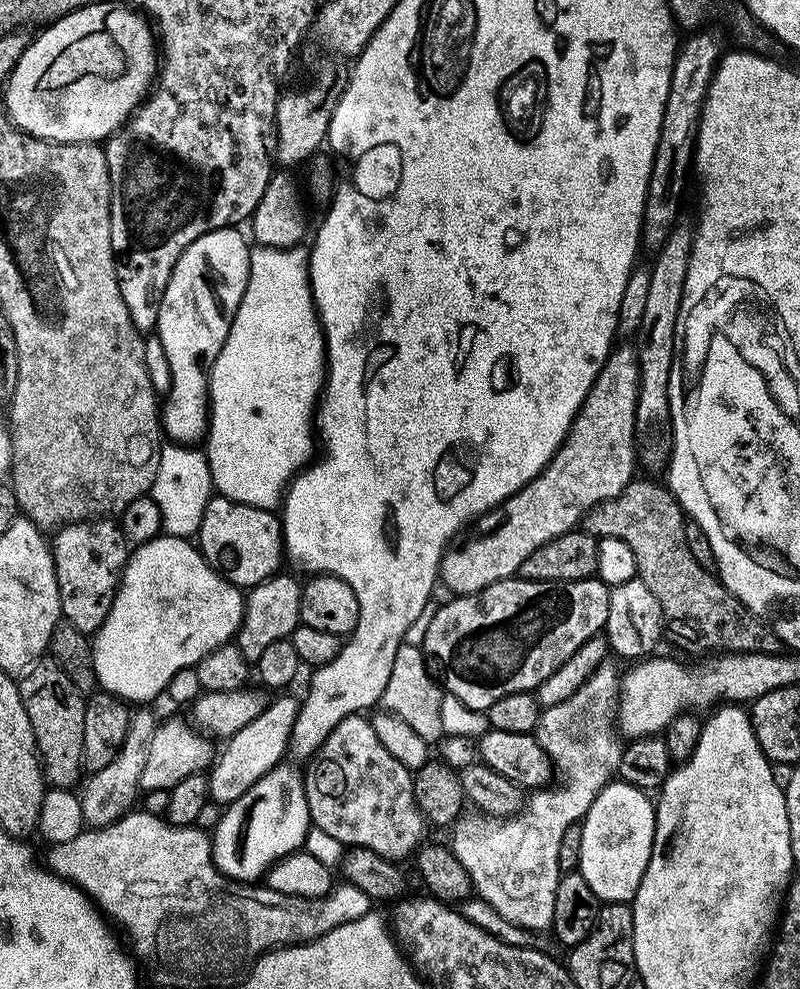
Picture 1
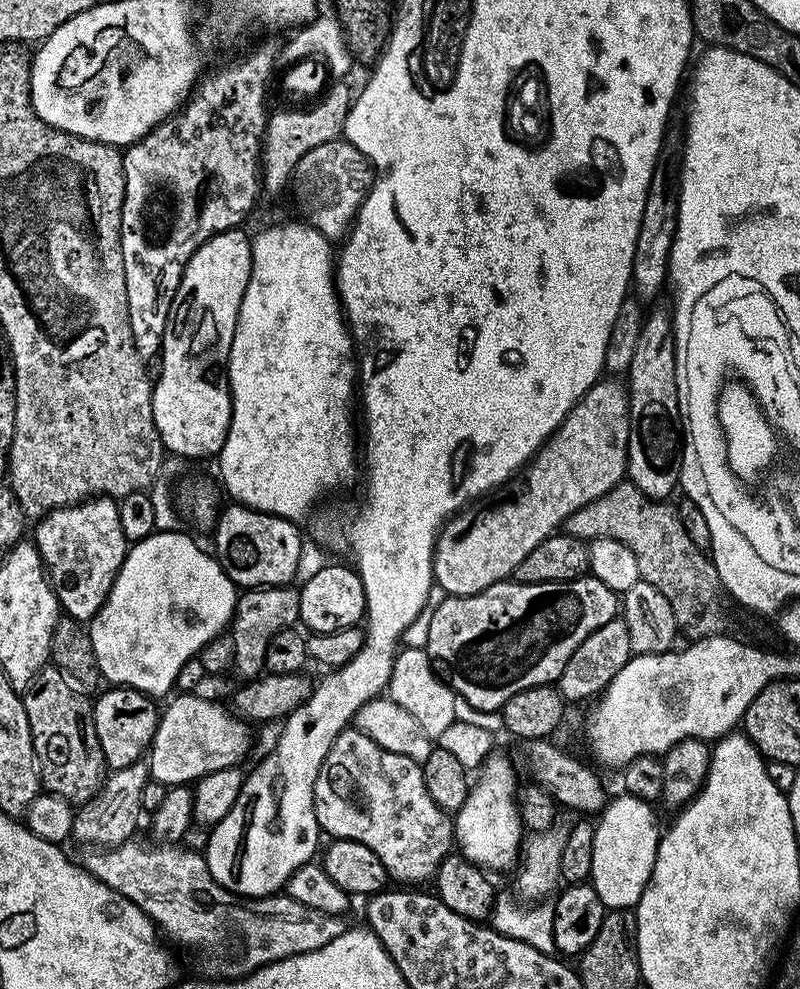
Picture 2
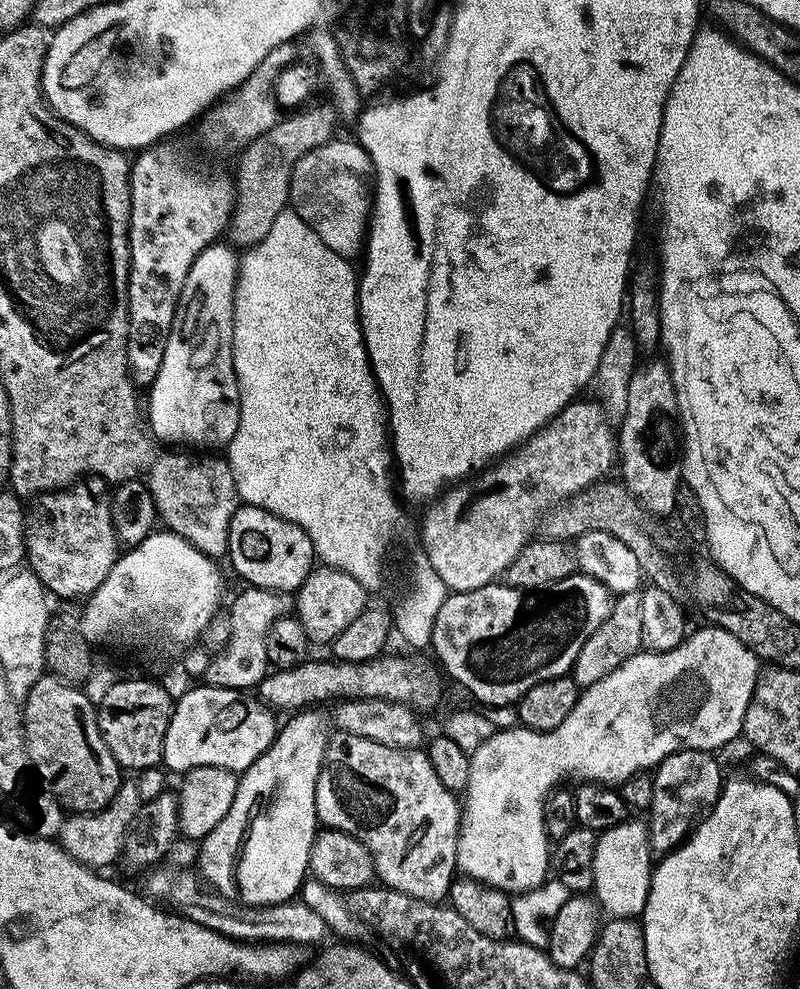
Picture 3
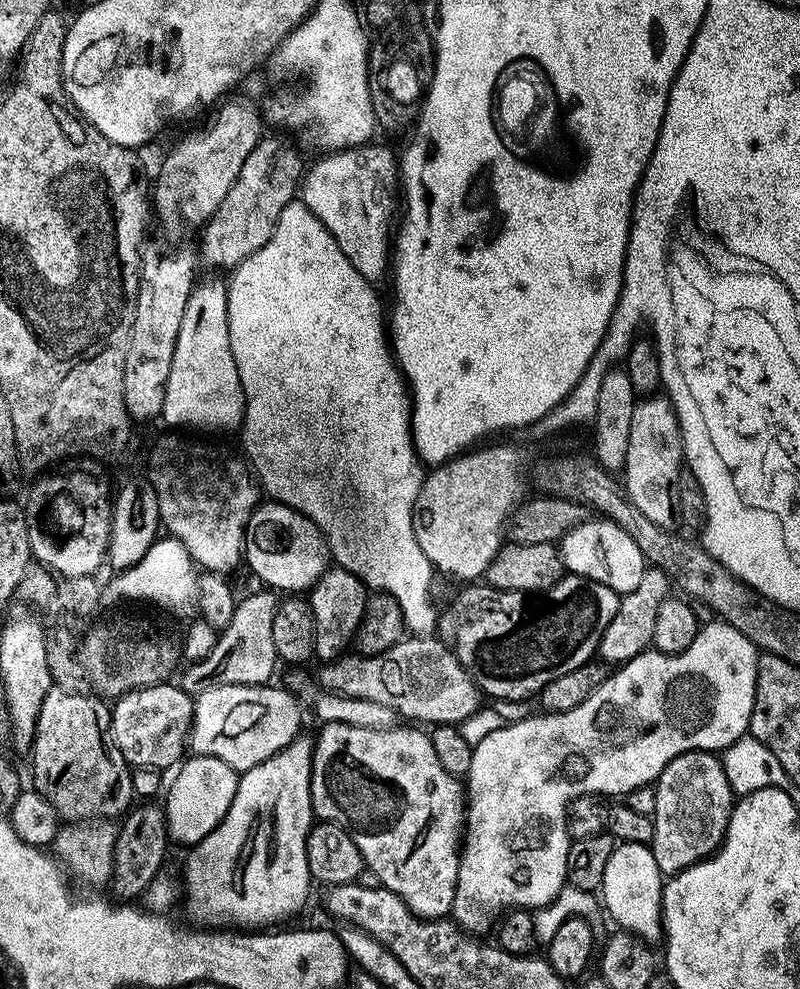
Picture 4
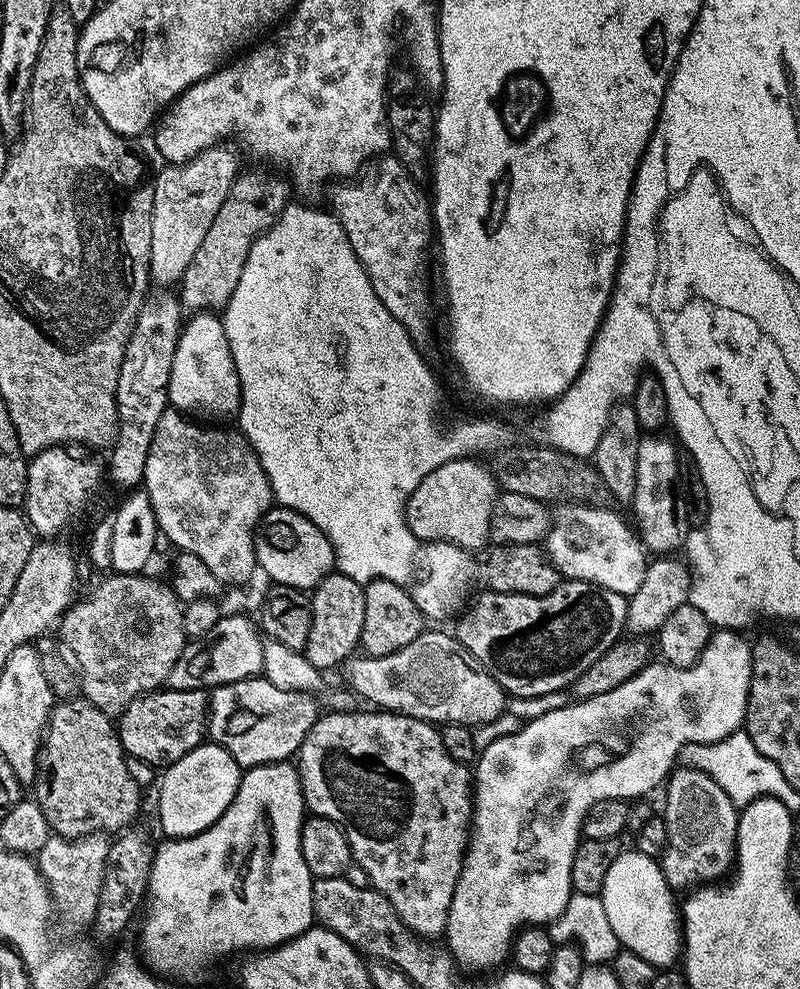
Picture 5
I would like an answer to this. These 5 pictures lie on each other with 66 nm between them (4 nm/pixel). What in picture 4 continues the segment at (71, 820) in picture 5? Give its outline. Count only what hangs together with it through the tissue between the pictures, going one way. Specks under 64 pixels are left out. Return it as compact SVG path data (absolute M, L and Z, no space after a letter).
M52 687L38 710L31 756L31 787L52 803L61 821L116 818L129 811L134 800L133 769L114 746L110 708L103 699Z

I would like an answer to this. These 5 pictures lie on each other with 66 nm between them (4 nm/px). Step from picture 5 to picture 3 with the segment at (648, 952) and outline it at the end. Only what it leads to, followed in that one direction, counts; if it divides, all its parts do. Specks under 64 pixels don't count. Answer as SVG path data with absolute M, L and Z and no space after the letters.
M628 820L618 827L599 833L592 886L601 909L612 918L639 917L644 911L652 885L653 867L654 853L649 847L648 829L643 823L640 825L636 820Z

